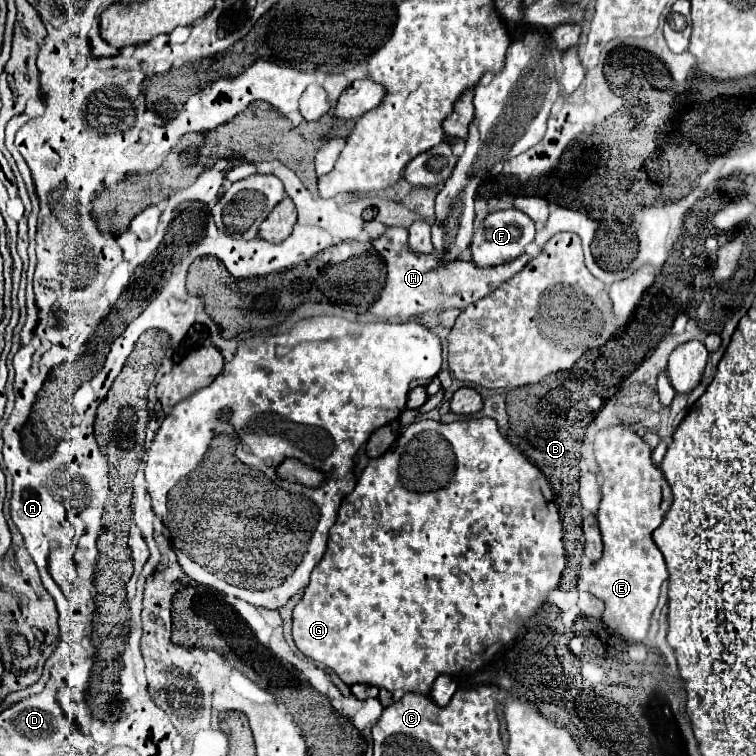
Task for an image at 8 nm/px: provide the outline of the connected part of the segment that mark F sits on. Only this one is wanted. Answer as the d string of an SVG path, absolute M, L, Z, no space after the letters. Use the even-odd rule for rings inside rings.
M510 208L510 210L498 210L492 212L484 218L482 226L474 232L474 240L470 244L470 252L472 252L472 262L480 268L484 266L498 266L504 264L508 260L514 260L516 256L520 256L526 248L526 244L530 244L534 240L534 222L520 210Z

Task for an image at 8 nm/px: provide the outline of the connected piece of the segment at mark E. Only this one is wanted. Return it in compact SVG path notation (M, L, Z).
M626 426L600 430L594 440L594 452L604 476L602 502L596 514L604 540L604 554L598 562L580 572L578 588L604 602L602 622L610 630L626 640L642 642L658 604L660 586L668 578L664 556L656 548L652 532L662 524L672 504L672 492L662 470L652 464L650 446L634 430Z

